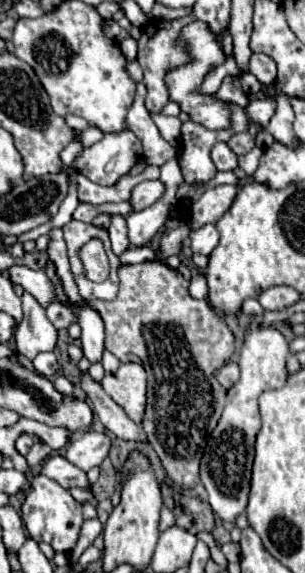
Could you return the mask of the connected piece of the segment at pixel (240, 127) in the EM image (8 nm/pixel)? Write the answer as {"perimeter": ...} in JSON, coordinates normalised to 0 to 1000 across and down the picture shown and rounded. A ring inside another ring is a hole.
{"perimeter":[[[777,185],[777,199],[764,199],[764,227],[672,227],[639,213],[607,213],[593,220],[600,272],[587,279],[607,318],[626,318],[626,321],[685,318],[711,300],[685,272],[698,248],[751,244],[757,234],[797,230],[810,227],[810,220],[816,213],[803,213],[803,199],[790,199],[784,185]]]}

